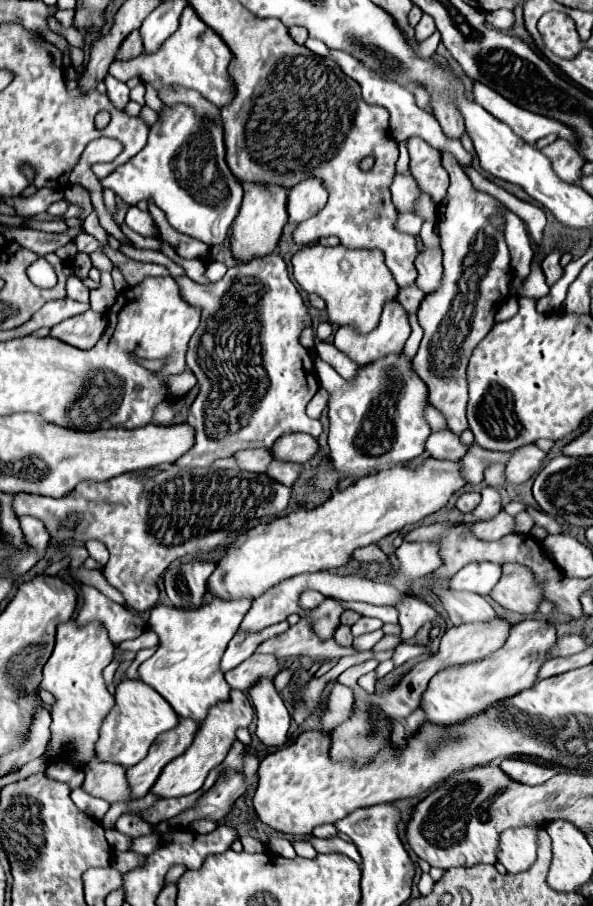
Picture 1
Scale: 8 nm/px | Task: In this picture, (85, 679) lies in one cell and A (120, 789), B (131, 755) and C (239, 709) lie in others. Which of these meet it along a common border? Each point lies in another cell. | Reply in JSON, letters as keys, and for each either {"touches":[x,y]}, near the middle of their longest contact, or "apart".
{"A":{"touches":[88,762]},"B":{"touches":[100,726]},"C":"apart"}

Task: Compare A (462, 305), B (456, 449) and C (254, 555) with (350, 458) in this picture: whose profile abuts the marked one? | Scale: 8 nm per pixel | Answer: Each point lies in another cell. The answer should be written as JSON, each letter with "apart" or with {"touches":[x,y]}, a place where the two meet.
{"A":{"touches":[421,379]},"B":{"touches":[426,440]},"C":{"touches":[356,480]}}

